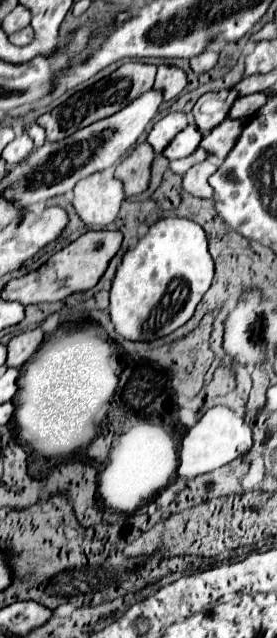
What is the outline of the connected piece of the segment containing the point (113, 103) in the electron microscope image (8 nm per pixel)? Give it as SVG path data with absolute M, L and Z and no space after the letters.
M129 61L129 63L121 65L115 73L111 73L107 79L101 79L101 81L93 83L89 89L83 89L83 91L71 95L63 105L41 115L37 119L37 123L45 129L47 141L59 141L67 135L73 135L75 131L99 121L99 119L105 119L107 115L111 115L115 111L121 111L123 107L127 107L127 103L131 103L131 99L137 99L139 95L143 95L143 91L149 91L155 81L155 71L157 71L155 65L143 65L143 63Z

